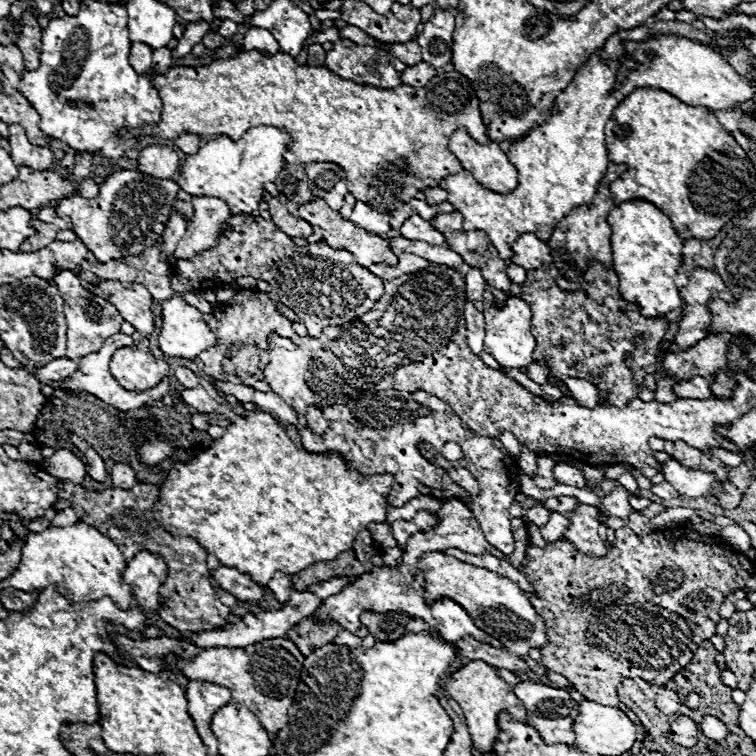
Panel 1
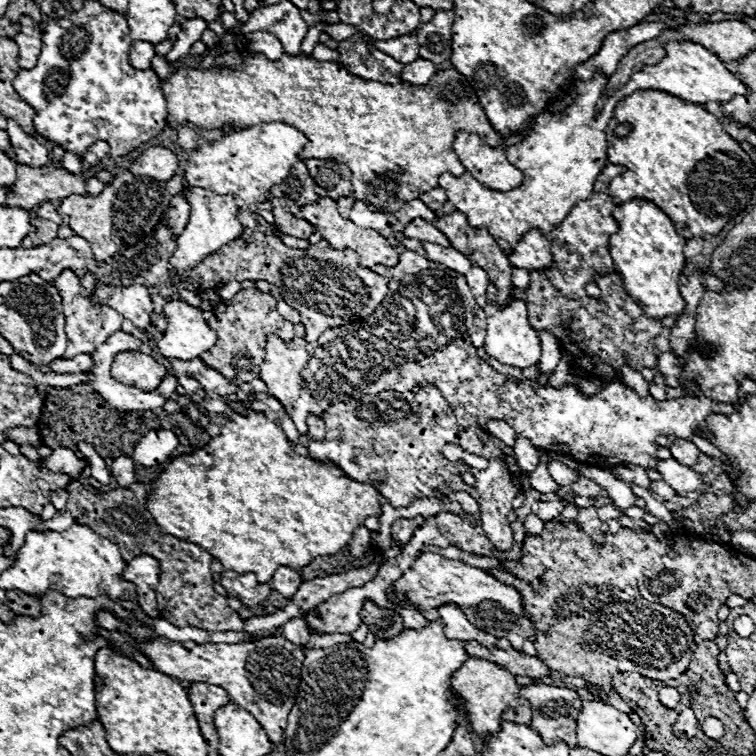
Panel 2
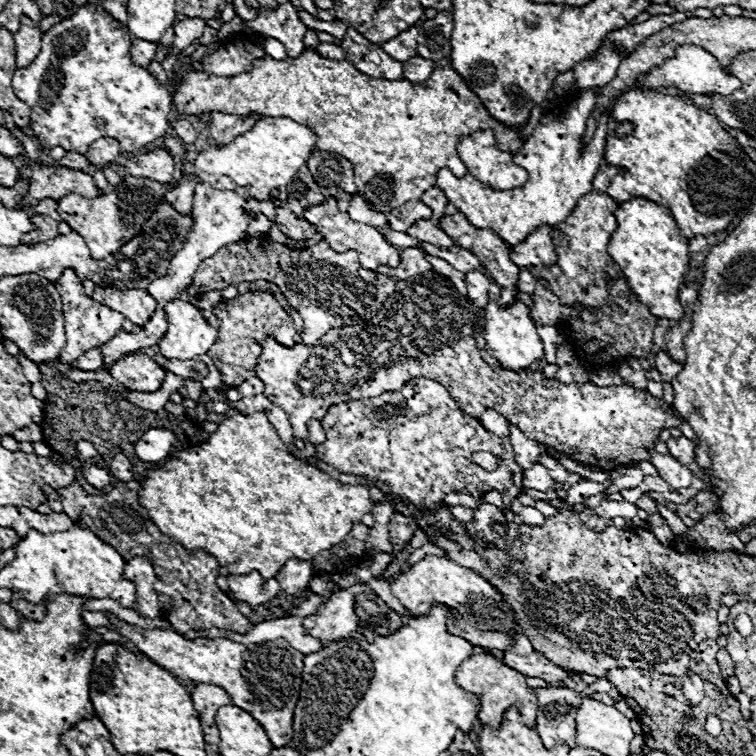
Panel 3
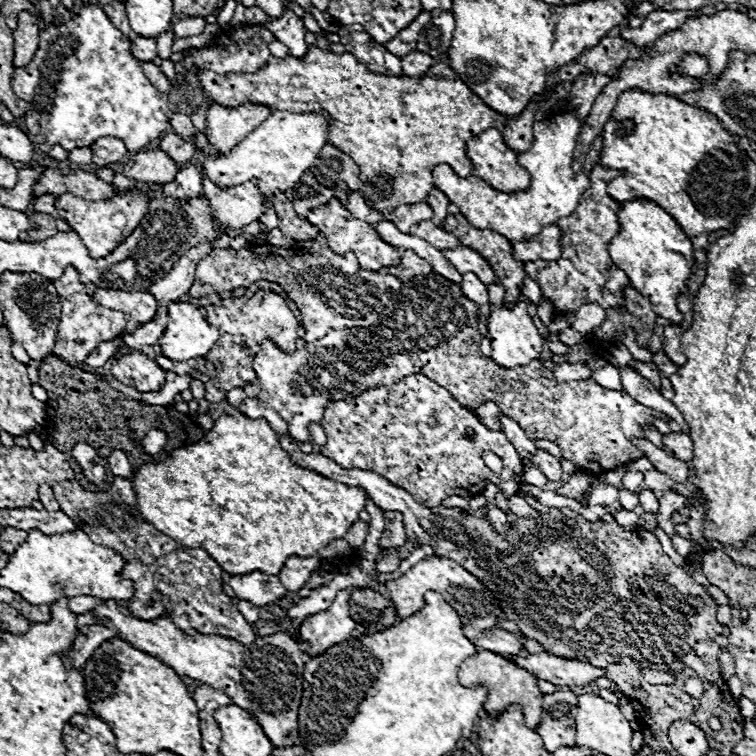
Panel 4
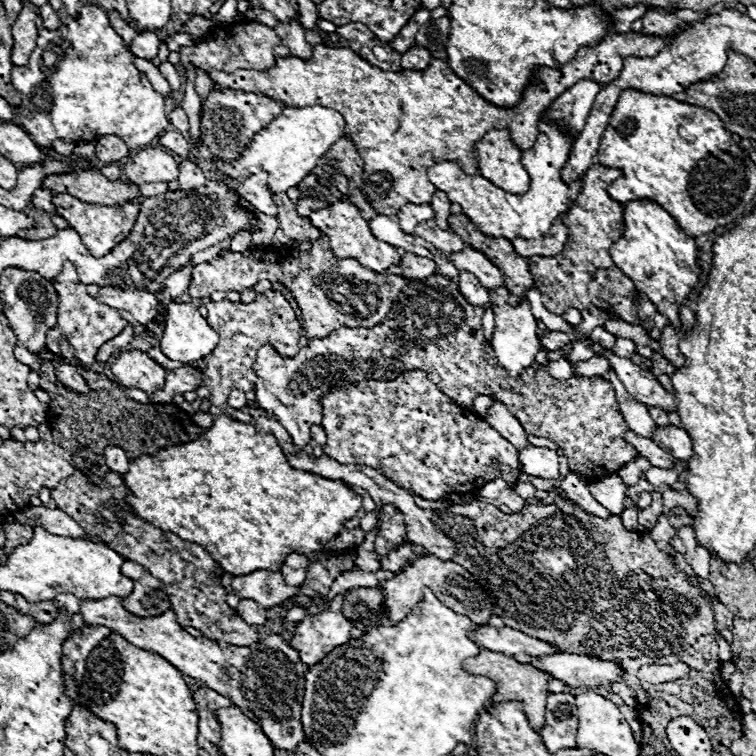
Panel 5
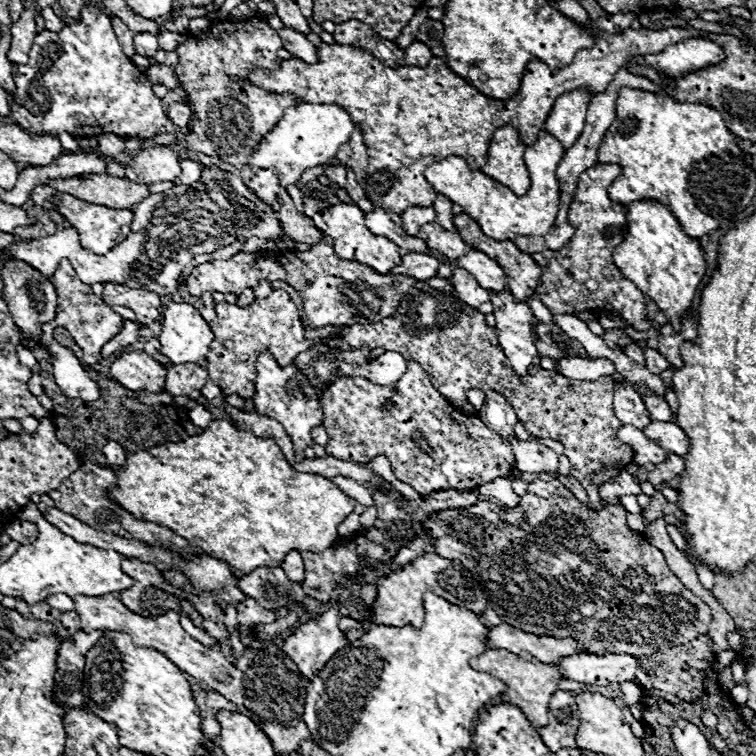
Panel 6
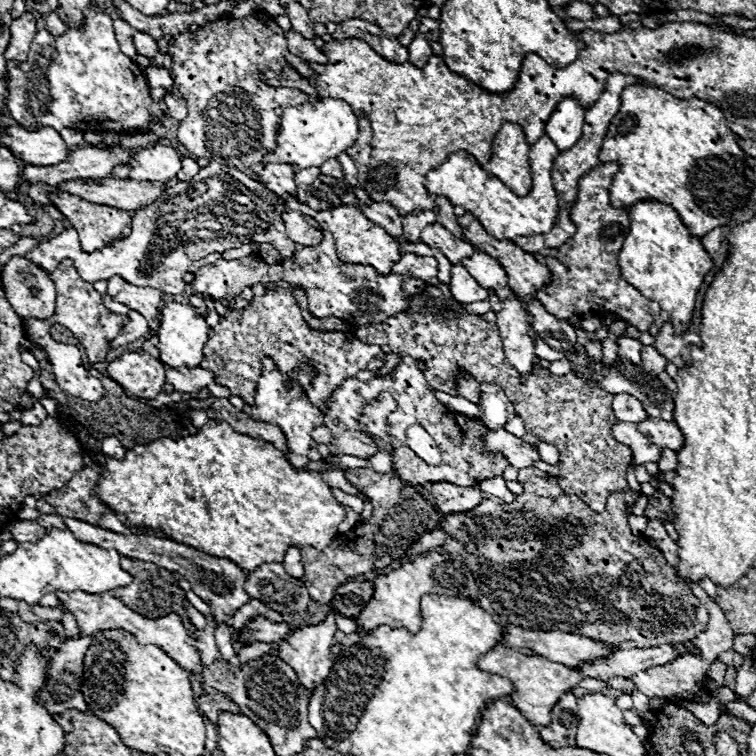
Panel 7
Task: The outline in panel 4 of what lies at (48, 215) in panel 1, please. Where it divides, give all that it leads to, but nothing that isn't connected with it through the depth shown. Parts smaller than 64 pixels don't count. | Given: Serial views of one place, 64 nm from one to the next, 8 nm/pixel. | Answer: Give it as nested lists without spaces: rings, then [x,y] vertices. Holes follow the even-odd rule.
[[[42,194],[42,196],[36,196],[34,198],[34,210],[36,212],[44,212],[44,214],[50,214],[52,218],[58,218],[58,212],[54,208],[54,196],[50,194]]]

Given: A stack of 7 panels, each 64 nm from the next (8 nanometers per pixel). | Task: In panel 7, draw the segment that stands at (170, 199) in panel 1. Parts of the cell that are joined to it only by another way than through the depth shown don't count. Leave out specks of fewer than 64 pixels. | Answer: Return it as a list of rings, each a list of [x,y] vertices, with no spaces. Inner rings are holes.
[[[56,192],[56,194],[48,194],[50,202],[68,218],[68,222],[78,230],[78,236],[80,236],[80,244],[84,248],[84,252],[92,252],[92,250],[98,250],[100,246],[106,246],[114,240],[118,240],[124,230],[128,228],[128,234],[130,234],[130,220],[132,220],[132,212],[126,212],[126,210],[118,210],[118,208],[112,208],[112,206],[104,206],[104,204],[92,204],[80,196],[74,196],[74,194],[68,194],[68,192]]]

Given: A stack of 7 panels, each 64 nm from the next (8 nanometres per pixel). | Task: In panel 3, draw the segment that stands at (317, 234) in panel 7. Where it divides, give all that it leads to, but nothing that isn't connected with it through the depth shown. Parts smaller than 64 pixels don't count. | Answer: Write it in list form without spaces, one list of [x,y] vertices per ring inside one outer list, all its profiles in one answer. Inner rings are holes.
[[[272,198],[274,206],[276,206],[276,224],[278,228],[288,236],[288,238],[294,238],[294,240],[310,240],[314,238],[316,234],[316,228],[312,228],[312,224],[308,224],[306,220],[298,218],[290,206],[286,202],[280,202],[276,198]]]

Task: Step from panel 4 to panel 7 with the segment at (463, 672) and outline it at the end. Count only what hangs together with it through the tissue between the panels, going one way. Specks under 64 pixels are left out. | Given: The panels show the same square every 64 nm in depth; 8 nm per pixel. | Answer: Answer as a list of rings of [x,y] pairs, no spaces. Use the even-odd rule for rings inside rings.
[[[500,644],[494,646],[490,652],[486,652],[484,656],[480,656],[478,666],[486,672],[506,676],[514,682],[514,692],[510,694],[512,702],[516,708],[520,708],[520,712],[524,712],[524,716],[534,726],[548,726],[550,724],[550,710],[560,700],[560,696],[564,692],[572,692],[574,688],[578,688],[578,684],[584,680],[580,676],[580,672],[576,672],[574,668],[544,660],[542,656],[536,656],[536,654],[526,656],[514,648],[504,648]]]

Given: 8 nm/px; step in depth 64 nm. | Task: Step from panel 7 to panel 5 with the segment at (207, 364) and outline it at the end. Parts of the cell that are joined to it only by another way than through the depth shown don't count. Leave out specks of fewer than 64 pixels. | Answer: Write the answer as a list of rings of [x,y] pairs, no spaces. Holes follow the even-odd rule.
[[[278,290],[258,294],[256,300],[250,304],[222,300],[211,301],[206,308],[210,310],[207,322],[212,328],[218,330],[218,336],[220,336],[220,344],[204,358],[204,362],[206,362],[204,384],[212,390],[212,396],[208,398],[212,406],[224,404],[232,390],[250,392],[254,388],[256,374],[252,370],[252,364],[256,360],[256,352],[260,346],[274,344],[274,348],[276,348],[276,352],[280,352],[280,356],[296,356],[296,352],[300,352],[298,316],[296,316],[294,308],[290,306],[290,302],[284,298],[284,294]]]

